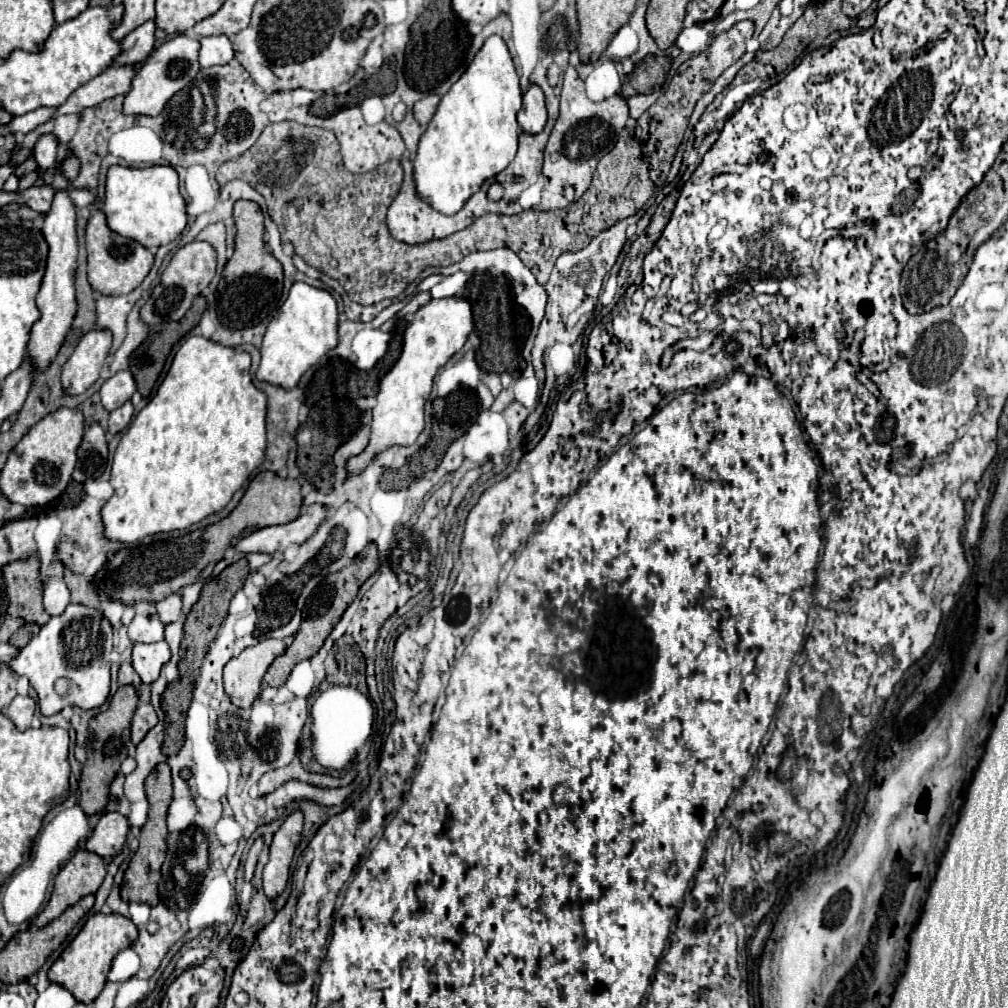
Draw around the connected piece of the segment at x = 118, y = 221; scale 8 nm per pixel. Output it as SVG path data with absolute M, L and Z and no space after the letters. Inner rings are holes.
M110 166L106 180L104 214L108 226L146 248L158 248L176 240L186 228L186 202L178 190L178 174L172 166L126 168Z

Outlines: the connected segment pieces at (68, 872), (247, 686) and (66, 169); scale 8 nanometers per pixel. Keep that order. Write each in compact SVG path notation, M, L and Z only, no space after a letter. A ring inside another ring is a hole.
M78 850L56 874L50 902L34 918L34 924L42 928L54 918L58 918L66 908L76 904L80 898L88 894L96 894L104 876L106 876L104 860L88 850Z
M264 640L246 648L224 666L224 690L232 704L250 708L260 694L260 684L270 664L286 650L284 640Z
M68 156L68 158L62 162L62 172L64 172L64 178L66 178L66 180L76 178L78 168L80 168L80 162L78 162L74 156Z

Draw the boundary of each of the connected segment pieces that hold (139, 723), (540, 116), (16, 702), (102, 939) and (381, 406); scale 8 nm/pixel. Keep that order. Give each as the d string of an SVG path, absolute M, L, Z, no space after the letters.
M140 704L132 720L132 742L140 744L142 738L158 724L152 704Z
M532 84L524 94L524 104L518 112L518 124L526 134L538 134L546 126L544 94L536 84Z
M16 696L12 700L12 704L8 706L8 718L14 722L14 726L18 730L26 730L32 726L32 718L34 718L34 708L36 702L30 696Z
M92 914L84 924L84 928L78 932L78 936L64 948L60 958L52 964L48 972L48 980L62 984L66 990L74 994L78 1002L90 1004L102 992L114 956L130 948L136 938L138 938L138 928L130 918L120 914Z
M432 298L416 314L412 324L404 332L402 354L392 370L380 380L380 392L376 396L378 404L372 410L372 436L370 446L364 454L348 462L348 470L358 474L366 468L372 456L390 446L410 446L416 442L418 434L424 430L424 406L436 372L466 344L470 332L474 330L472 306L466 298Z

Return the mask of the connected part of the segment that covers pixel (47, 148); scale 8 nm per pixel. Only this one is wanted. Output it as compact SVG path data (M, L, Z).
M46 134L42 136L36 146L34 146L34 160L38 164L38 168L48 170L56 164L58 158L58 140L54 134Z

